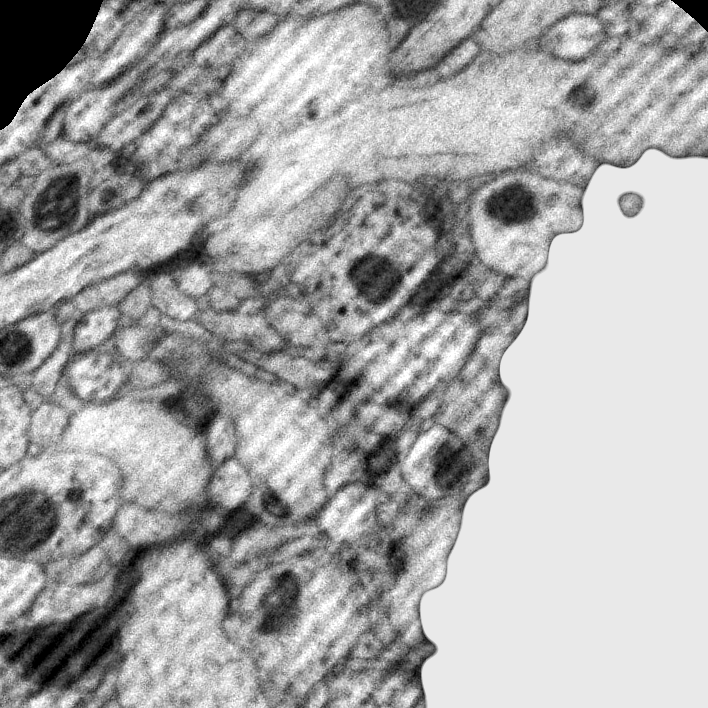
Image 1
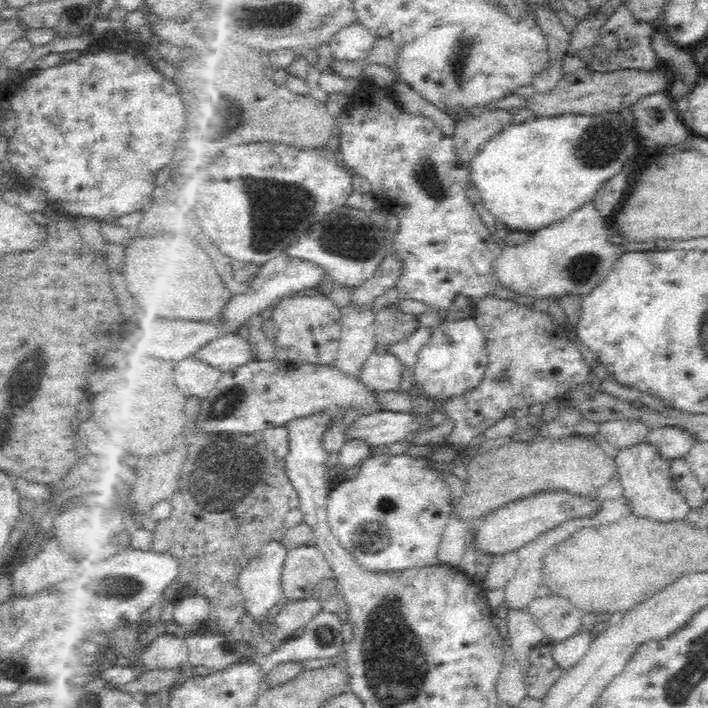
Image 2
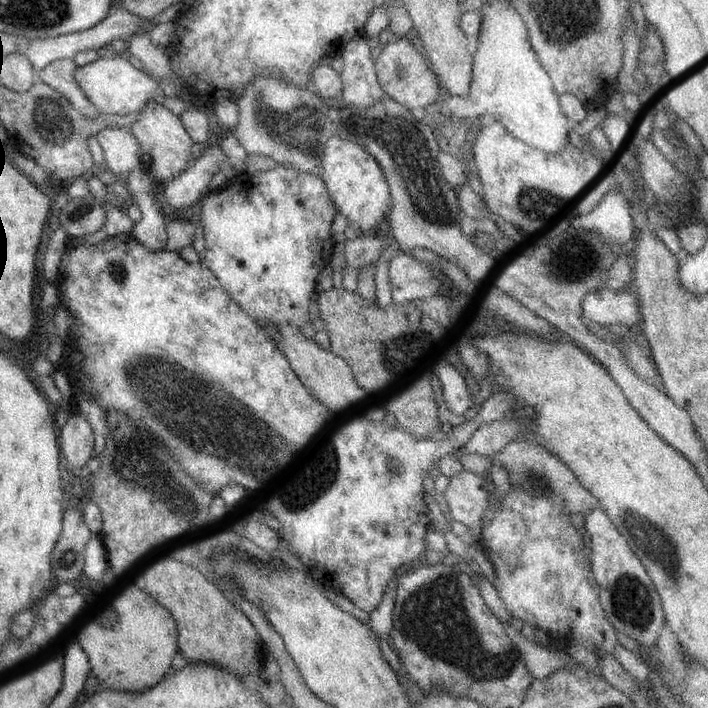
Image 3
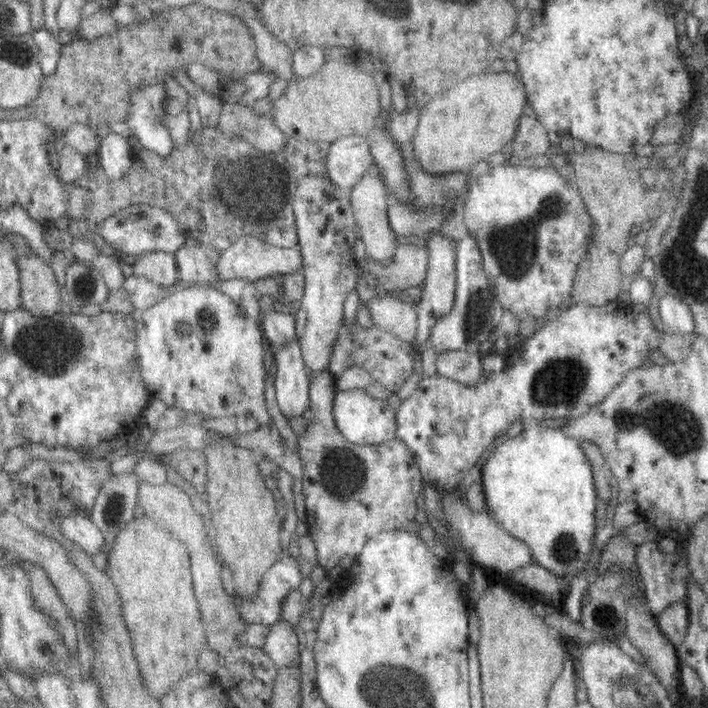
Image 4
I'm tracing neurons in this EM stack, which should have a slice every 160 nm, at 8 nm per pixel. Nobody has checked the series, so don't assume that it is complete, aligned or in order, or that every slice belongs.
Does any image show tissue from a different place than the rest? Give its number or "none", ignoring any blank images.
3

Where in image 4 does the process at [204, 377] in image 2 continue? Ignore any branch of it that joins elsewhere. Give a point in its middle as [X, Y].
[348, 158]

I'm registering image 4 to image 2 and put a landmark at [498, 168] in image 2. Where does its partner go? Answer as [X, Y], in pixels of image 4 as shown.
[550, 460]

